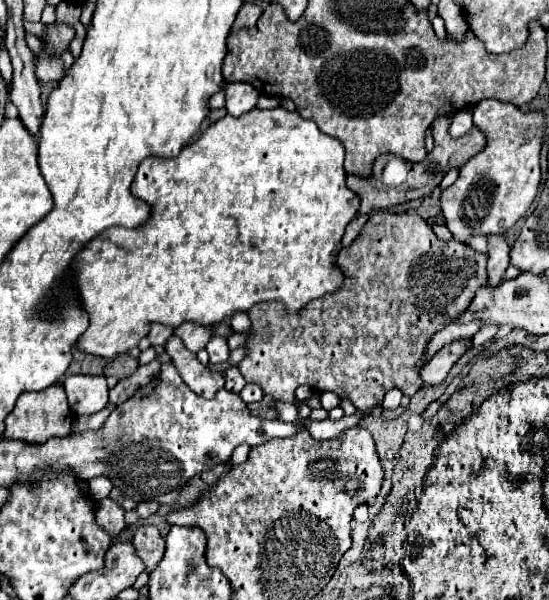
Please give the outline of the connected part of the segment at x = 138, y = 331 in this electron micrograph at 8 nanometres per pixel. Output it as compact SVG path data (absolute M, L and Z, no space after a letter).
M282 107L252 109L240 117L226 115L220 121L212 123L194 141L194 145L188 143L188 147L182 147L176 159L144 159L144 163L140 163L138 167L136 179L132 181L132 195L152 205L152 219L144 223L144 229L140 227L136 231L128 231L126 227L112 227L108 229L108 235L100 235L100 239L92 239L92 243L88 243L88 247L84 247L80 255L76 255L76 275L72 275L72 289L76 291L80 305L88 311L89 319L88 328L76 341L76 347L96 357L114 359L116 355L122 355L132 347L138 347L140 339L148 335L152 323L162 323L170 327L178 327L184 321L220 323L232 317L234 311L248 311L252 305L260 301L282 301L290 313L296 313L312 299L320 299L322 295L336 291L342 285L344 275L334 265L334 261L338 251L342 249L340 239L344 235L344 227L354 219L360 203L358 195L352 193L344 181L346 181L346 171L344 171L342 143L322 133L314 121L302 119L298 111L290 113Z

